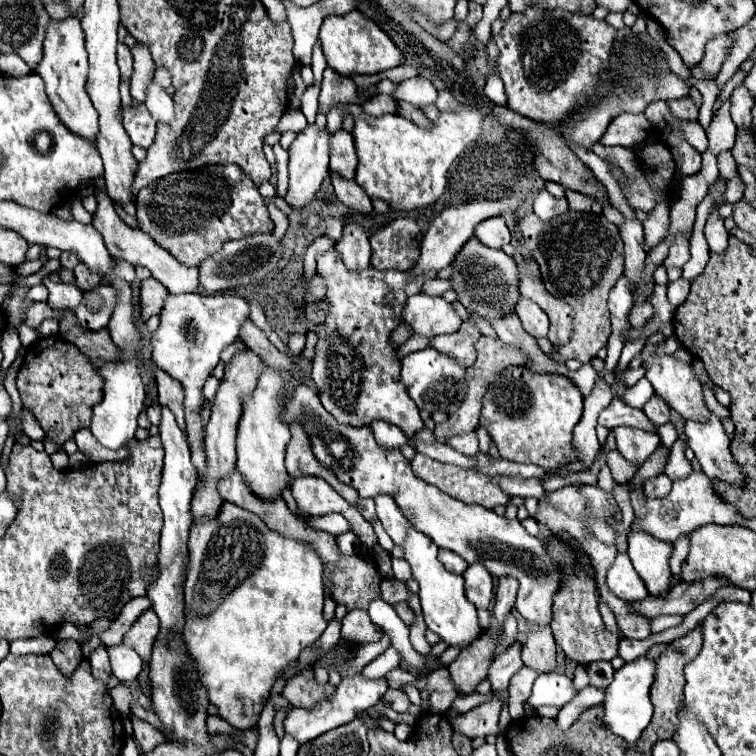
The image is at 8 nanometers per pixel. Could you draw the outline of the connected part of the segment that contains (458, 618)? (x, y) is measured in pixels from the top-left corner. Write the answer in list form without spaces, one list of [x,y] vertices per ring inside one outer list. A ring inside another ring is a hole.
[[[409,528],[409,534],[403,542],[405,550],[405,560],[411,564],[413,578],[419,582],[419,598],[421,598],[421,610],[423,618],[429,630],[433,630],[447,646],[459,646],[465,648],[471,644],[479,632],[479,618],[477,618],[477,608],[465,598],[465,588],[463,588],[463,576],[455,576],[447,572],[439,560],[437,560],[437,546],[423,536],[421,532]]]

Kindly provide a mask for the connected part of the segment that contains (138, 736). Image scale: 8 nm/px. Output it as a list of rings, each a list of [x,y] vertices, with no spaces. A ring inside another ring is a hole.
[[[133,718],[133,736],[139,742],[143,752],[153,750],[159,742],[165,740],[165,736],[161,736],[159,730],[155,730],[151,724],[147,724],[147,722],[139,720],[139,718]]]

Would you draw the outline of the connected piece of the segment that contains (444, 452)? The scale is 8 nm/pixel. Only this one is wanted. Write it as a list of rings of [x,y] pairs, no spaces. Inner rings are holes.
[[[431,442],[431,444],[415,444],[415,450],[421,452],[421,454],[431,456],[433,460],[445,462],[445,464],[457,464],[461,468],[475,468],[471,456],[465,456],[465,454],[453,450],[447,444],[435,444],[435,442]]]

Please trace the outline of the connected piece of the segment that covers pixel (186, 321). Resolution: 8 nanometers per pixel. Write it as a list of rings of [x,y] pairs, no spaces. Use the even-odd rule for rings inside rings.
[[[169,294],[161,310],[161,324],[151,338],[153,362],[169,376],[177,378],[185,388],[185,420],[191,446],[191,458],[199,472],[205,470],[205,450],[201,440],[201,406],[205,402],[203,384],[211,370],[219,362],[219,354],[225,346],[233,344],[239,336],[239,328],[249,318],[249,304],[239,296],[229,294]]]

